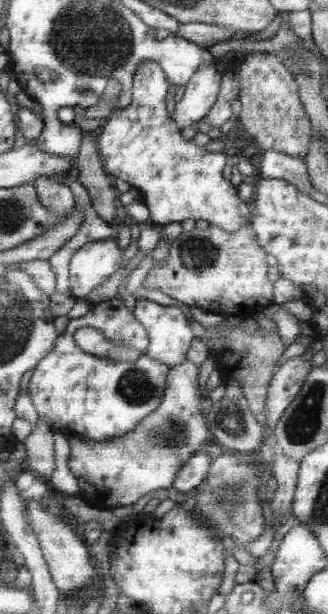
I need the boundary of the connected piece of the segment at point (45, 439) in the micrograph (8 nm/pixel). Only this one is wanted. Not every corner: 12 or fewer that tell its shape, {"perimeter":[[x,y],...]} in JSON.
{"perimeter":[[40,419],[24,442],[29,470],[49,480],[56,469],[52,420]]}

